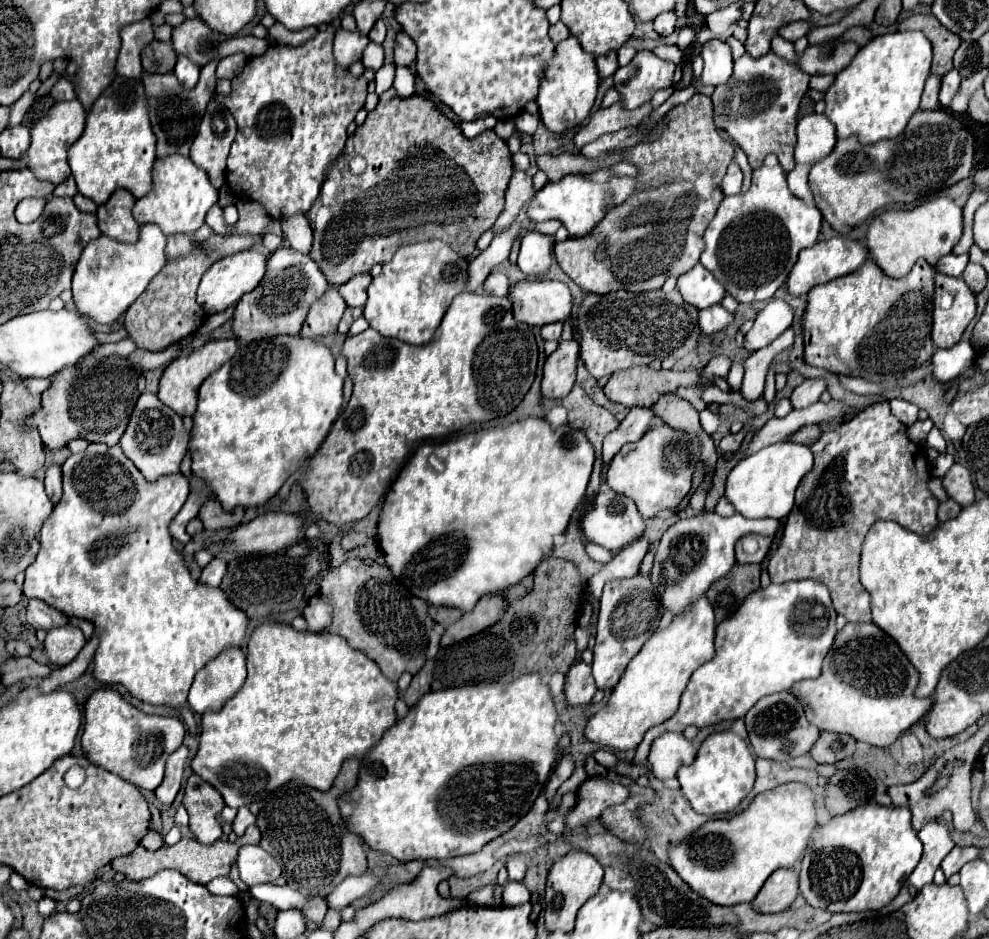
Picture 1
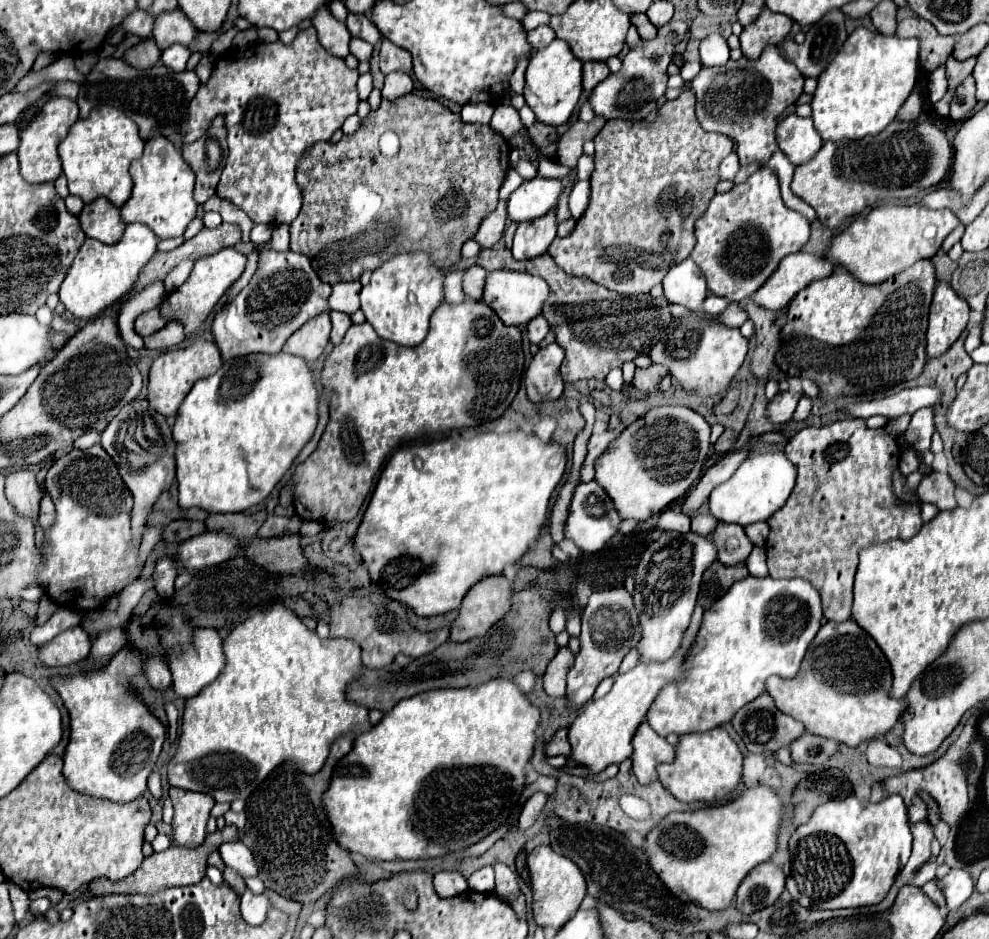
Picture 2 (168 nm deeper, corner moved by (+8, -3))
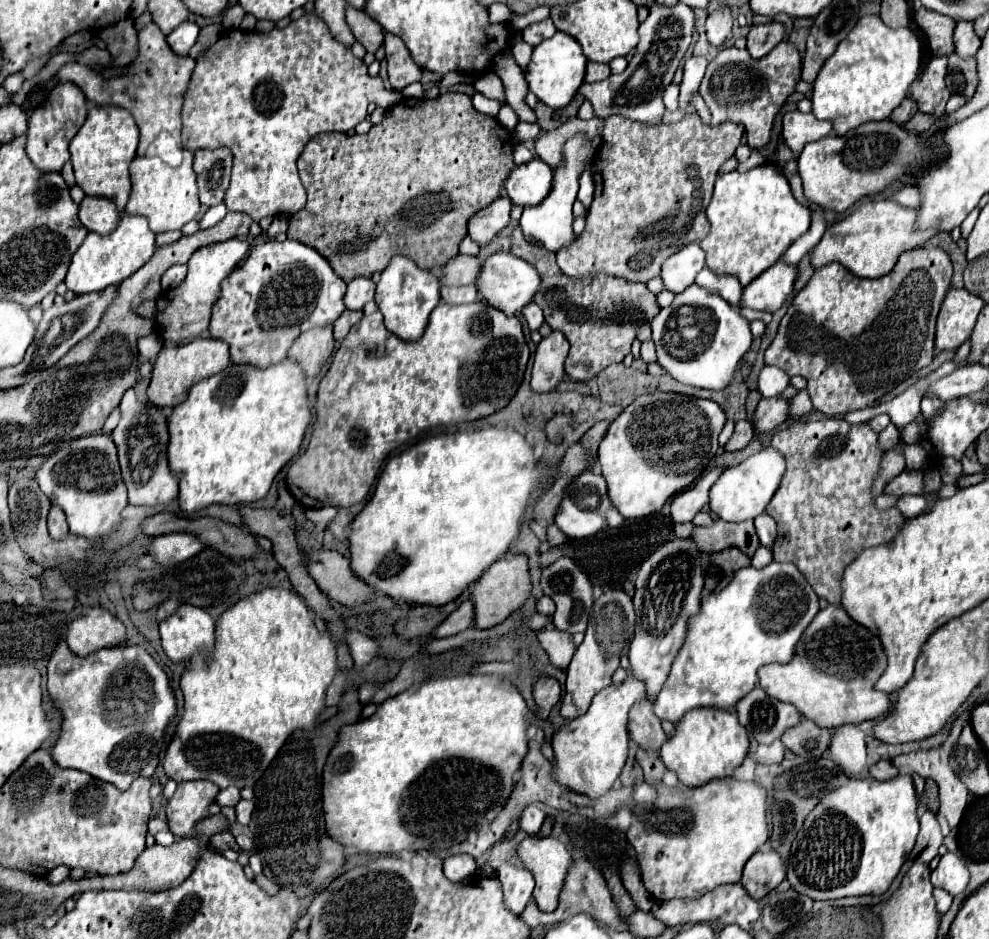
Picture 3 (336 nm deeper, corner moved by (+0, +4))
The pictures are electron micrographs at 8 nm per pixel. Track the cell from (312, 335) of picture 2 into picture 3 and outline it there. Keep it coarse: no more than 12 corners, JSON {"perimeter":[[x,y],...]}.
{"perimeter":[[332,326],[300,334],[288,356],[310,382],[334,352]]}

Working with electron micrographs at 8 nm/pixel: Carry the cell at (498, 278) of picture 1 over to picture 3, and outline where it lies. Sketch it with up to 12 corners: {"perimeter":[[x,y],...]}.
{"perimeter":[[454,256],[442,274],[442,284],[476,284],[480,260]]}

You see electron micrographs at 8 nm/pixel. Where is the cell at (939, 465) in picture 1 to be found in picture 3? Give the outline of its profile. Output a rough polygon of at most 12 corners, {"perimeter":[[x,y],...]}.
{"perimeter":[[902,496],[896,508],[908,518],[924,514],[928,500],[924,496]]}

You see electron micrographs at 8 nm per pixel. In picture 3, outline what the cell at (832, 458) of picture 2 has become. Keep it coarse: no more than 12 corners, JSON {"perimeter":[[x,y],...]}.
{"perimeter":[[794,422],[766,508],[774,560],[842,600],[846,566],[906,524],[878,510],[868,424]]}

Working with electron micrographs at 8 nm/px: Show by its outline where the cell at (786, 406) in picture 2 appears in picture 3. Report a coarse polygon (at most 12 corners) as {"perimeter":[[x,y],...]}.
{"perimeter":[[762,398],[754,412],[758,432],[788,420],[790,402]]}

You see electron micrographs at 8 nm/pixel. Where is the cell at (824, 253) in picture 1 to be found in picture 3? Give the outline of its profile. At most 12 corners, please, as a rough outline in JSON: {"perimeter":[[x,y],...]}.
{"perimeter":[[780,260],[744,288],[740,304],[776,312],[798,266]]}

